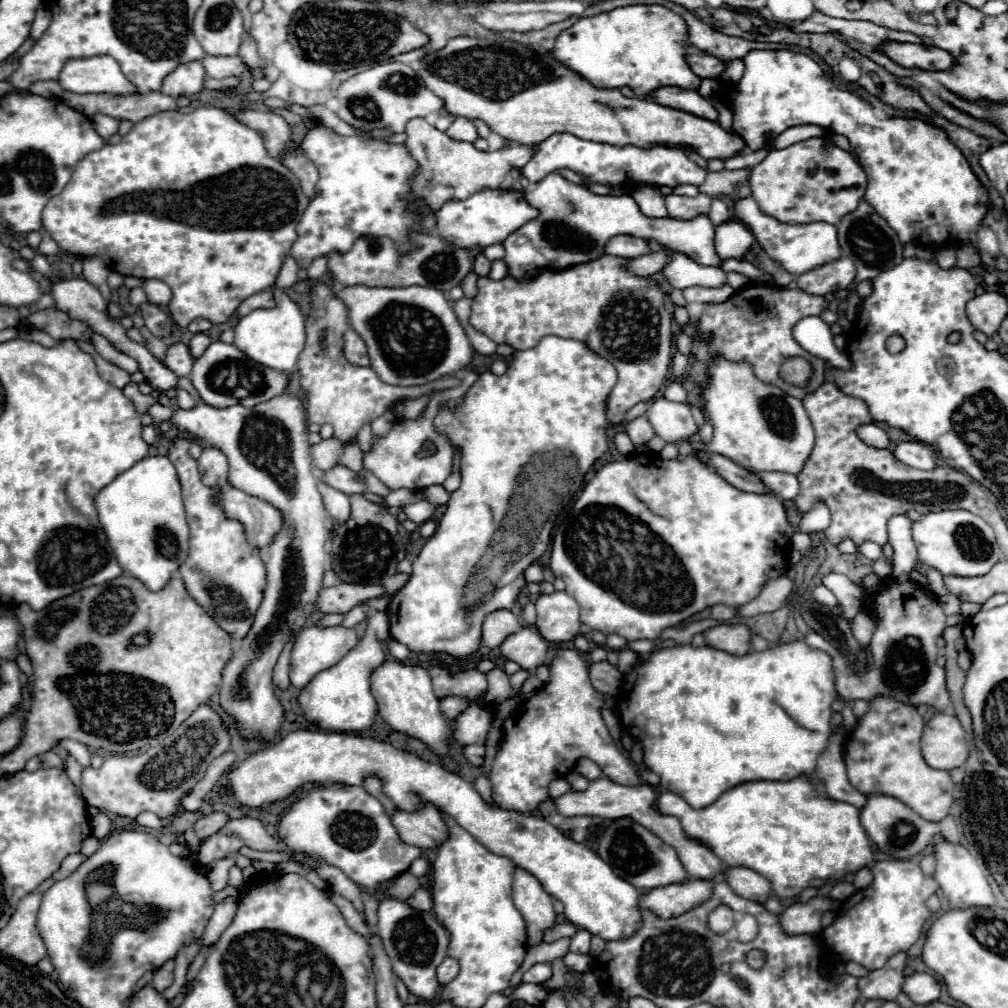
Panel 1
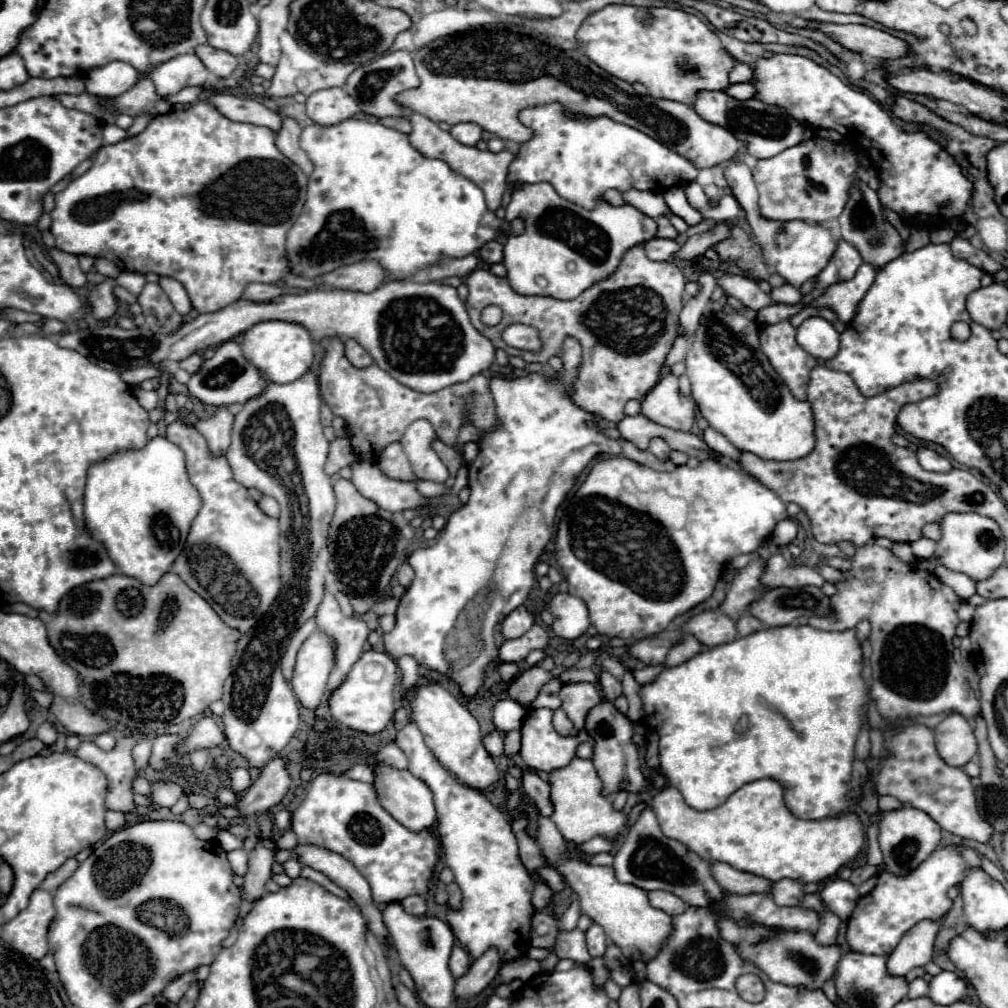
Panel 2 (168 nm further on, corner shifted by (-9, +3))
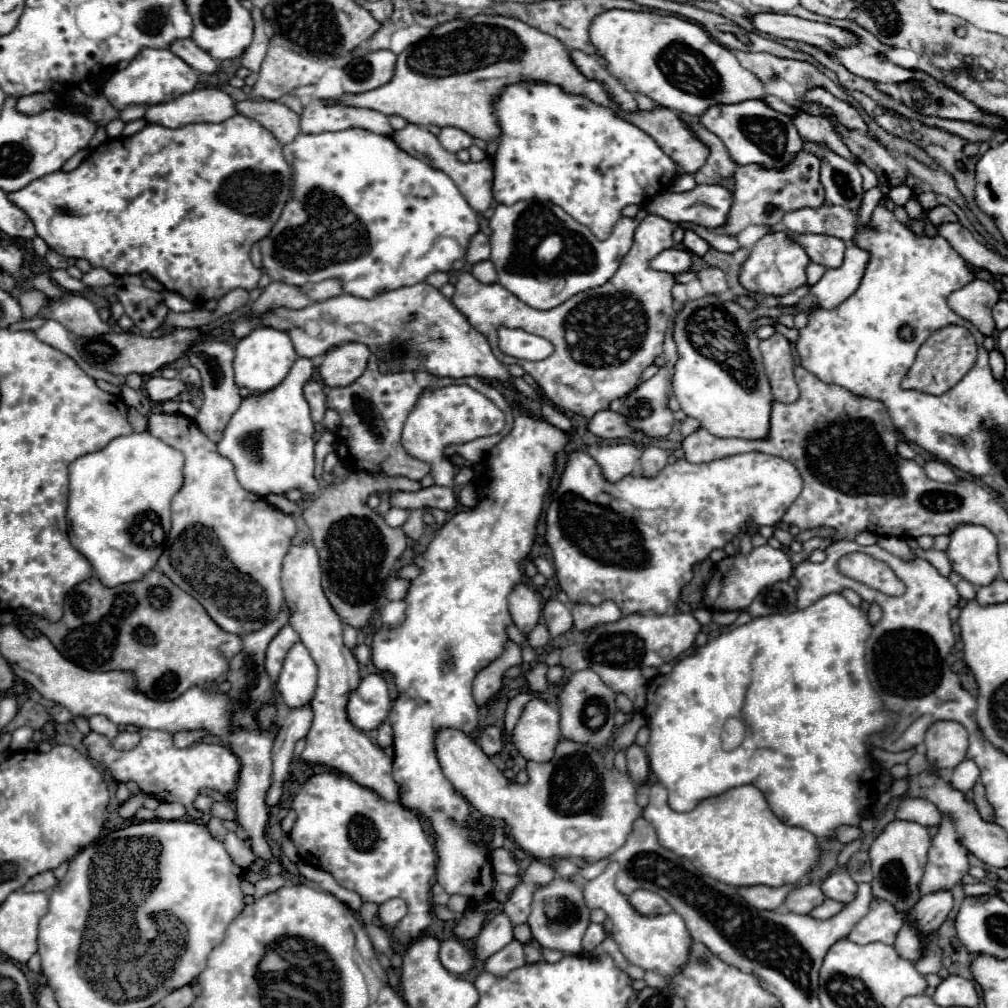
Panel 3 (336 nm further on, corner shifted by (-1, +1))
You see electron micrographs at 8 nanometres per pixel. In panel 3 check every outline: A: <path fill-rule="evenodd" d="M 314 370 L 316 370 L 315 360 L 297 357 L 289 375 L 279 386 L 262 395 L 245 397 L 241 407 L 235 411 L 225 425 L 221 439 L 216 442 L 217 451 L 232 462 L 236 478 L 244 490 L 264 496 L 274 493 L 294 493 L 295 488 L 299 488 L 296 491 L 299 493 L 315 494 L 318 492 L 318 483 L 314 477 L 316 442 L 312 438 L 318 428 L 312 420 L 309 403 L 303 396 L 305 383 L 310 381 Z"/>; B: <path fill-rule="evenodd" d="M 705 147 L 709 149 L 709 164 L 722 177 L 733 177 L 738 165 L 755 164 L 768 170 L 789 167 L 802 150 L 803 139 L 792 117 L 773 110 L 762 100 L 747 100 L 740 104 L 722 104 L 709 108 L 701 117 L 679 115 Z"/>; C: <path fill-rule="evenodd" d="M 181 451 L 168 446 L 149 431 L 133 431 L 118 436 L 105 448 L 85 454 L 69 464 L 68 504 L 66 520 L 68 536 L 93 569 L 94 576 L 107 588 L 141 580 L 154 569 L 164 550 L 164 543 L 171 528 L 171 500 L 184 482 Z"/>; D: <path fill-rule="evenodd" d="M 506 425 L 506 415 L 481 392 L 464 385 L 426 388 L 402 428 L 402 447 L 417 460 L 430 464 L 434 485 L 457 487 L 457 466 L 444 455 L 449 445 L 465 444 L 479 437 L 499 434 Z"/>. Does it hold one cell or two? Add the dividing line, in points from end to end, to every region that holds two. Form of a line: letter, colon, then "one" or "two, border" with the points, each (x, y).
A: one
B: two, border (697, 118), (702, 125), (719, 138), (728, 151), (728, 155), (737, 165)
C: one
D: one

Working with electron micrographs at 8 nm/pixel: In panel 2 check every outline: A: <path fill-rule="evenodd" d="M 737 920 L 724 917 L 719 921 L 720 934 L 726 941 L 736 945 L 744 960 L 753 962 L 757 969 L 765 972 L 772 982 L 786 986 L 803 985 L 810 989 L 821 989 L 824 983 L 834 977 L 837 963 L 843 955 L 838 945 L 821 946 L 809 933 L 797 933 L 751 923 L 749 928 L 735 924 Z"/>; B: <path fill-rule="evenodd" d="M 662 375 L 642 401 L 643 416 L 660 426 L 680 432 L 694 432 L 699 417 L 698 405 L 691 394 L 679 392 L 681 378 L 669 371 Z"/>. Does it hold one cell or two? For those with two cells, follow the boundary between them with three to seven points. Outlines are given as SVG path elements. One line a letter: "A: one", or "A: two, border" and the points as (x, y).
A: one
B: one

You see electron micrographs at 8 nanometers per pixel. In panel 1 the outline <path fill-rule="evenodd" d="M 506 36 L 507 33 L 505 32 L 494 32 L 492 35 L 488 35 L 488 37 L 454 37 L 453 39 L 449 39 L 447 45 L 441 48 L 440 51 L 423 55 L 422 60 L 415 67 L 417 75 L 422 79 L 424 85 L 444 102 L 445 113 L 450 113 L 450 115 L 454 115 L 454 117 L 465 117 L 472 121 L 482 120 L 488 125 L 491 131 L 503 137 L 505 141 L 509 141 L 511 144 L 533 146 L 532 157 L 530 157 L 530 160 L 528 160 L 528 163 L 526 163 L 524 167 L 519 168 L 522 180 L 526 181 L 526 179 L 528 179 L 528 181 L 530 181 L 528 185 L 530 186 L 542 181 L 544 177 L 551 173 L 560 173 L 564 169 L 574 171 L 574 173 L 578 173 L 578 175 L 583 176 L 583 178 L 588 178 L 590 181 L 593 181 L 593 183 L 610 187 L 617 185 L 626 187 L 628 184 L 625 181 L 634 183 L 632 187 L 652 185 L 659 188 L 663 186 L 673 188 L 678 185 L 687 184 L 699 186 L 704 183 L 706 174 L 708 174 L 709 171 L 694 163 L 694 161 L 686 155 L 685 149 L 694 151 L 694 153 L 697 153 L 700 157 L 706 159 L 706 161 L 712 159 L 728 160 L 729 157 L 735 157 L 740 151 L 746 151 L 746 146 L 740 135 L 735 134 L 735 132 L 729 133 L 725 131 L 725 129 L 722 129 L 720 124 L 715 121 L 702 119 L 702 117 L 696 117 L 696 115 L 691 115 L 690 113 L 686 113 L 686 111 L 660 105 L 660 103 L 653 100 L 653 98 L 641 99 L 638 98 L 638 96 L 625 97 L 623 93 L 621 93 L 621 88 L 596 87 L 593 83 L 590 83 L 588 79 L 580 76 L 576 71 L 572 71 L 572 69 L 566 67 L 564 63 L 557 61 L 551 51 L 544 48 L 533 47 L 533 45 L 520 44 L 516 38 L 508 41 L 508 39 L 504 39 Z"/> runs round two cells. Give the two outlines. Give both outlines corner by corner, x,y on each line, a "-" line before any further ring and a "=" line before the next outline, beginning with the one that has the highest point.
494,32
488,37
454,37
440,51
423,55
417,64
417,75
424,85
444,102
444,112
454,117
482,120
491,131
511,144
539,145
554,133
570,133
579,139
609,143
611,145
636,145
650,148
657,146
678,147
694,151
700,157
728,160
740,151
746,151
742,137
722,129
720,124
660,105
653,98
625,97
621,88
599,88
576,71
557,61
551,51
504,39
505,32
=
554,133
539,145
533,146
533,155
524,167
519,168
522,180
530,181
532,186
551,173
560,173
564,169
569,169
588,178
593,183
614,187
625,186
634,183
632,187
640,185
652,185
662,188
676,187
678,185
699,186
706,180
708,170
699,167
683,148
678,147
650,147
641,148
636,145
611,145
597,141
579,139
570,133

